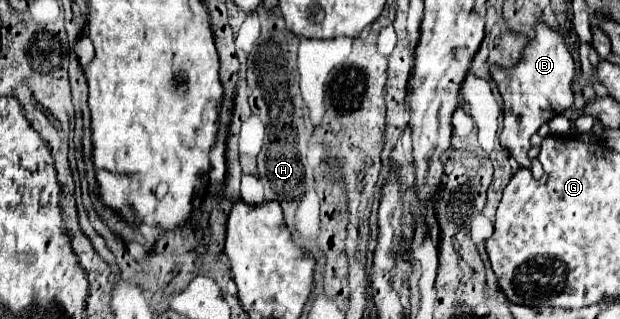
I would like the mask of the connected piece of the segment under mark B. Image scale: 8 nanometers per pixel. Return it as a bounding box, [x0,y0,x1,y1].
[491,19,575,167]

